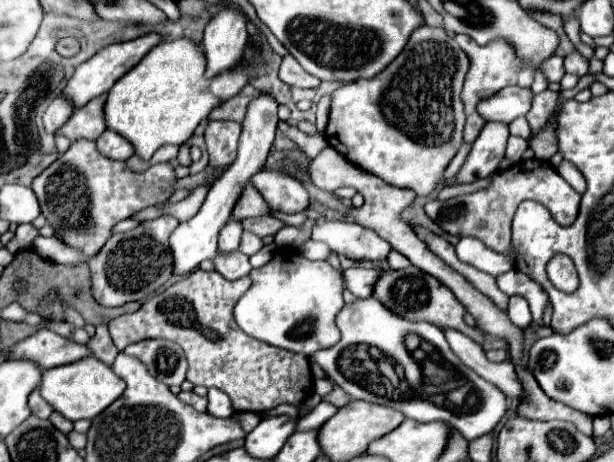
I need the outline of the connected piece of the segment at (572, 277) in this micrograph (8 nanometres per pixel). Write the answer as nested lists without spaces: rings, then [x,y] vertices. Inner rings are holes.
[[[562,254],[555,255],[547,264],[547,275],[555,287],[560,291],[572,293],[578,287],[578,275],[574,269],[574,263],[569,257],[562,257]]]

